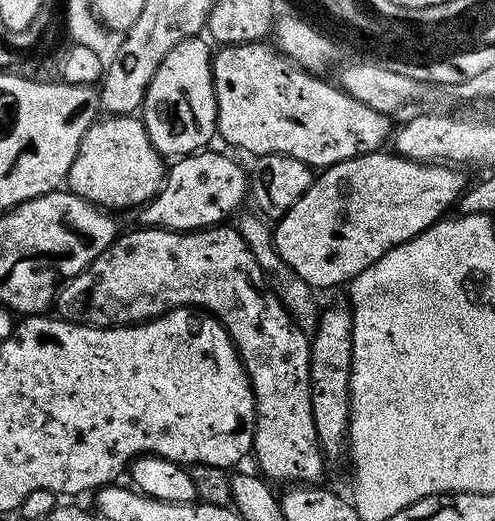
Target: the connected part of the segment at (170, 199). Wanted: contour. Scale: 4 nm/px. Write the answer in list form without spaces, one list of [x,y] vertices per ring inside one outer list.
[[[207,148],[175,162],[178,163],[167,169],[162,191],[137,211],[143,227],[183,232],[205,230],[225,223],[229,214],[237,215],[243,209],[242,201],[248,198],[248,174],[236,159]]]

